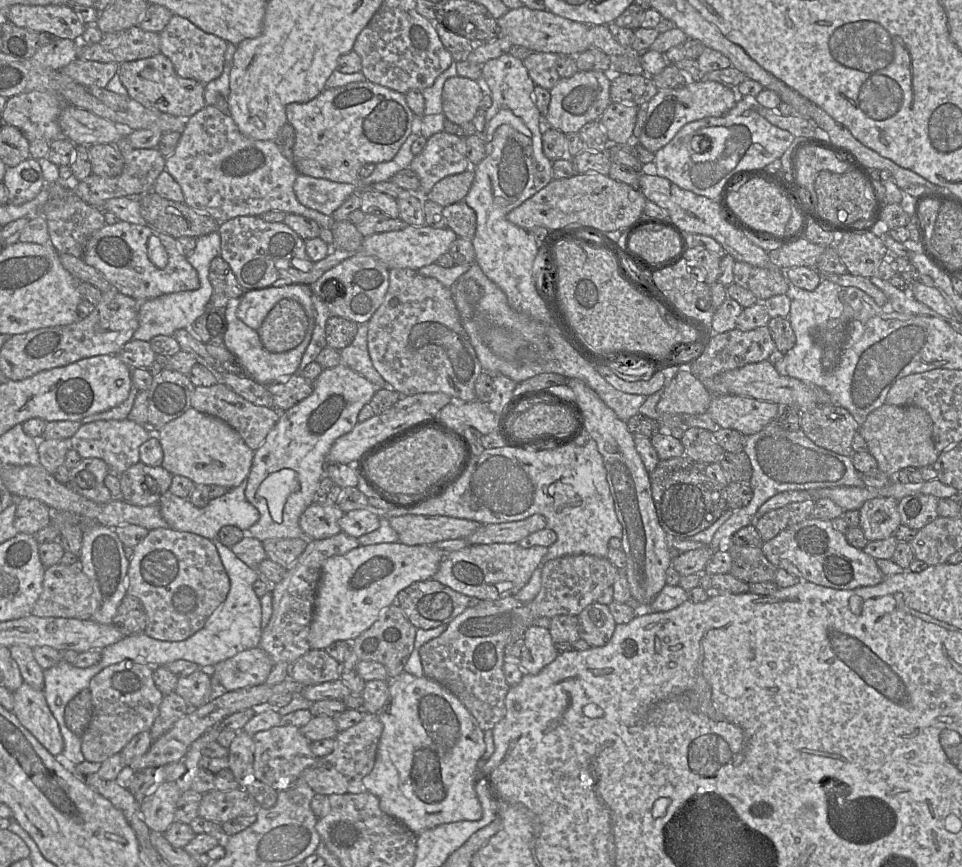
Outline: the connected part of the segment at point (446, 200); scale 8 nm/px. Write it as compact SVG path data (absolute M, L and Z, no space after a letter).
M474 168L447 176L437 182L426 197L442 207L463 201L474 180Z

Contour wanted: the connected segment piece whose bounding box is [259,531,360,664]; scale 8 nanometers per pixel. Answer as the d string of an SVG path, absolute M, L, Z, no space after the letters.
M345 532L320 540L308 540L307 547L296 562L286 569L285 577L272 584L273 611L270 621L262 631L261 647L273 664L286 662L293 664L310 650L308 636L315 609L318 583L323 563L332 556L344 555L360 546L358 538Z

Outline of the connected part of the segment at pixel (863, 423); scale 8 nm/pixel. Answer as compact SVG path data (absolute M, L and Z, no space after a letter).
M884 403L860 420L858 432L865 439L868 452L876 459L878 469L889 477L895 477L906 467L932 466L940 454L932 438L932 419L926 410L917 406Z

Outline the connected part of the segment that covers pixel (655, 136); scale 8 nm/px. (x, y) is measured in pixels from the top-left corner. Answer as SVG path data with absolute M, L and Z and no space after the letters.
M689 81L683 87L660 89L647 103L646 117L636 142L655 153L669 143L685 124L707 117L725 115L737 101L738 95L735 88L716 81Z

